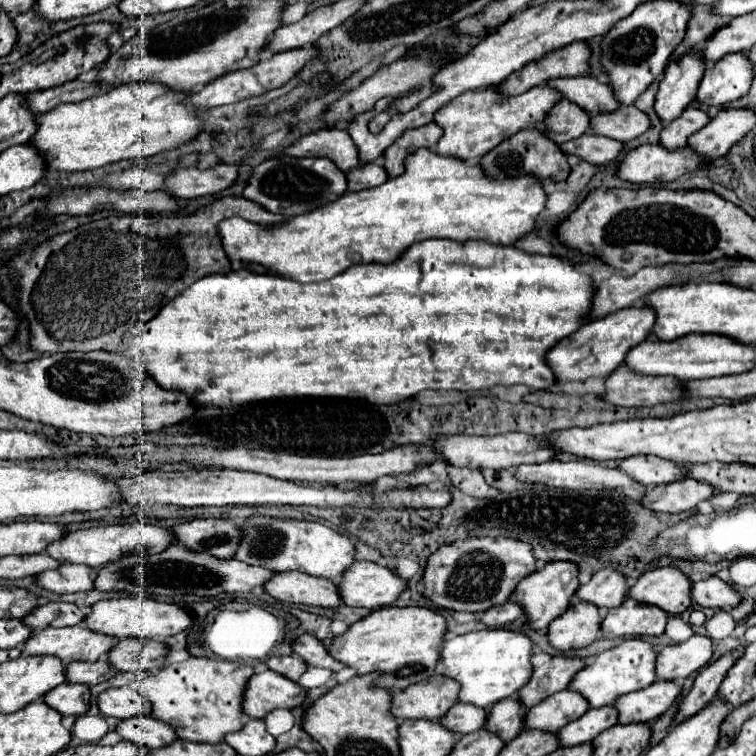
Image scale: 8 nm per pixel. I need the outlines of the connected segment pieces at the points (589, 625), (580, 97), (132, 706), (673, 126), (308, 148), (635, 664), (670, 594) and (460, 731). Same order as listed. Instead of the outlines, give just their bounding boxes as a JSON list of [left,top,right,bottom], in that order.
[[548,601,600,651],[548,77,620,115],[98,687,152,719],[660,107,710,149],[286,129,362,173],[568,639,656,709],[628,567,692,615],[440,703,486,735]]

